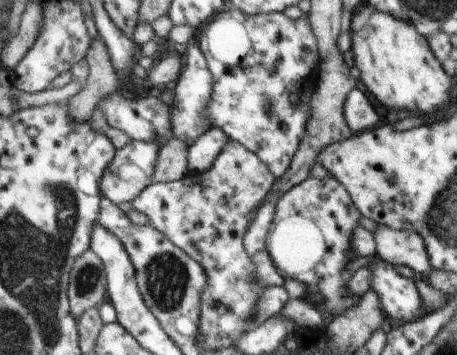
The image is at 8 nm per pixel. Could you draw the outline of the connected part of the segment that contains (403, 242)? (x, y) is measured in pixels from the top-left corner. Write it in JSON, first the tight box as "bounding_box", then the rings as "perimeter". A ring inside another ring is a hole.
{"bounding_box":[373,226,433,276],"perimeter":[[[378,226],[373,233],[375,250],[381,261],[389,265],[402,264],[426,276],[433,268],[428,257],[427,245],[415,232]]]}

